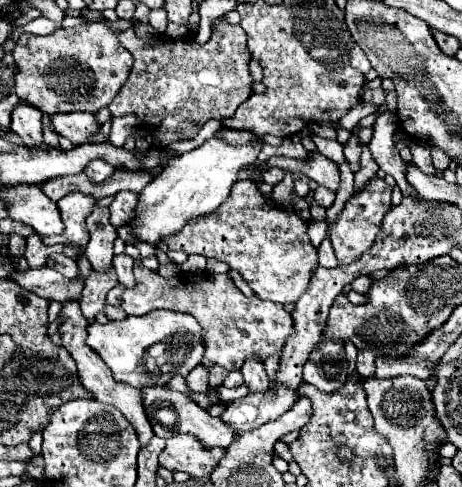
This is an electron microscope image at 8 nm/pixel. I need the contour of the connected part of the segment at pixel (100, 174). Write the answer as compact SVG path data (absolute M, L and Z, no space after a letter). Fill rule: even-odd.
M91 163L91 167L87 167L87 171L85 171L85 175L97 185L107 181L113 173L115 173L115 169L109 163Z

